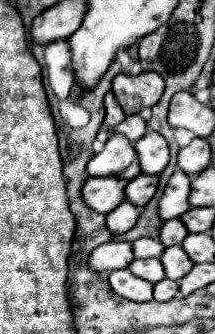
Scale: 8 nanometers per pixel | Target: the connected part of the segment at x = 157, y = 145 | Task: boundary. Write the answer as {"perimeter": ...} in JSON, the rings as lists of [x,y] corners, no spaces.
{"perimeter":[[[152,131],[144,135],[138,143],[134,143],[134,149],[138,153],[142,173],[146,175],[160,175],[168,165],[168,145],[160,133]]]}

